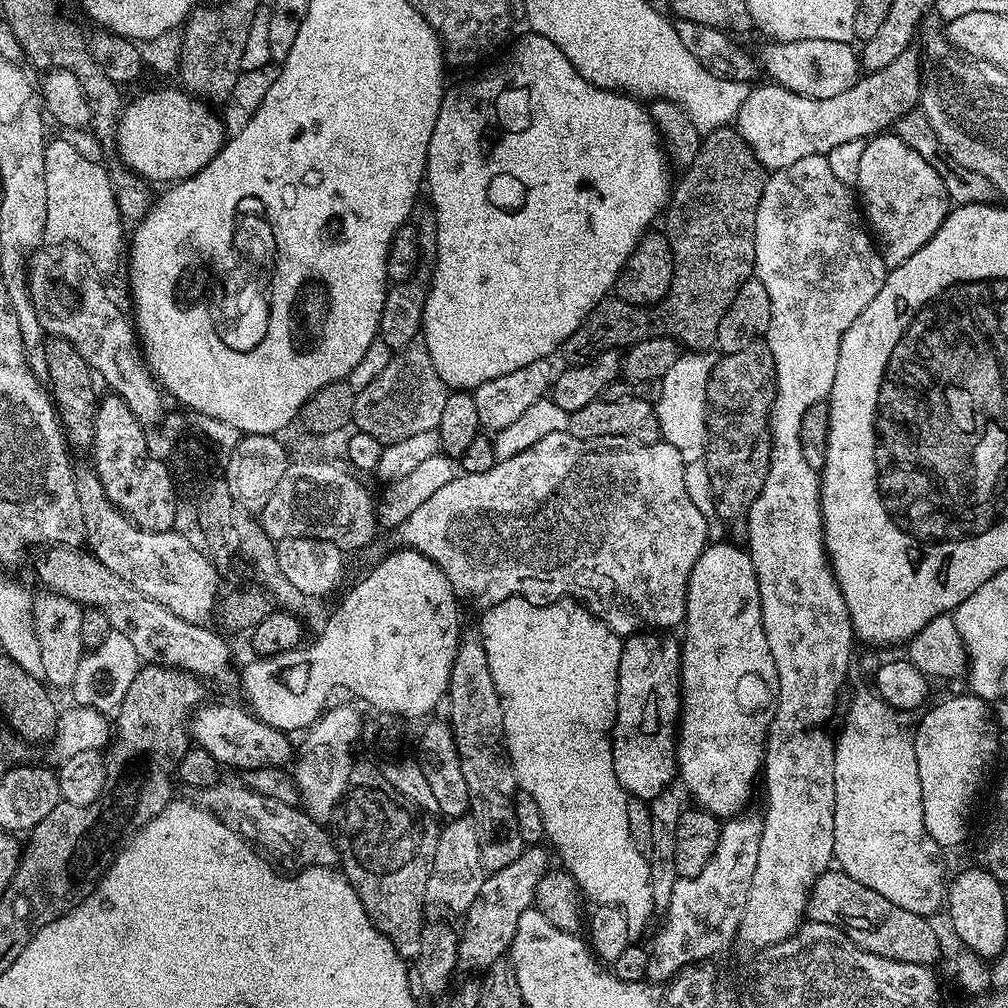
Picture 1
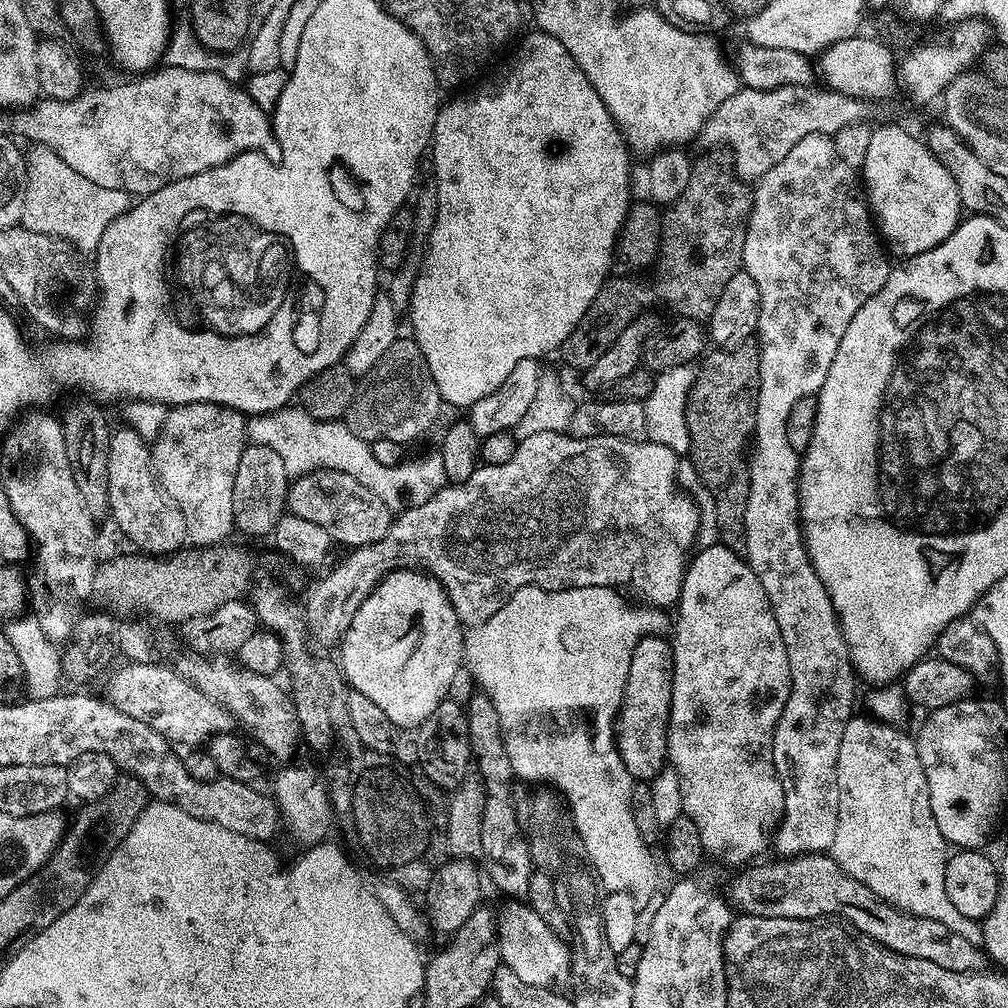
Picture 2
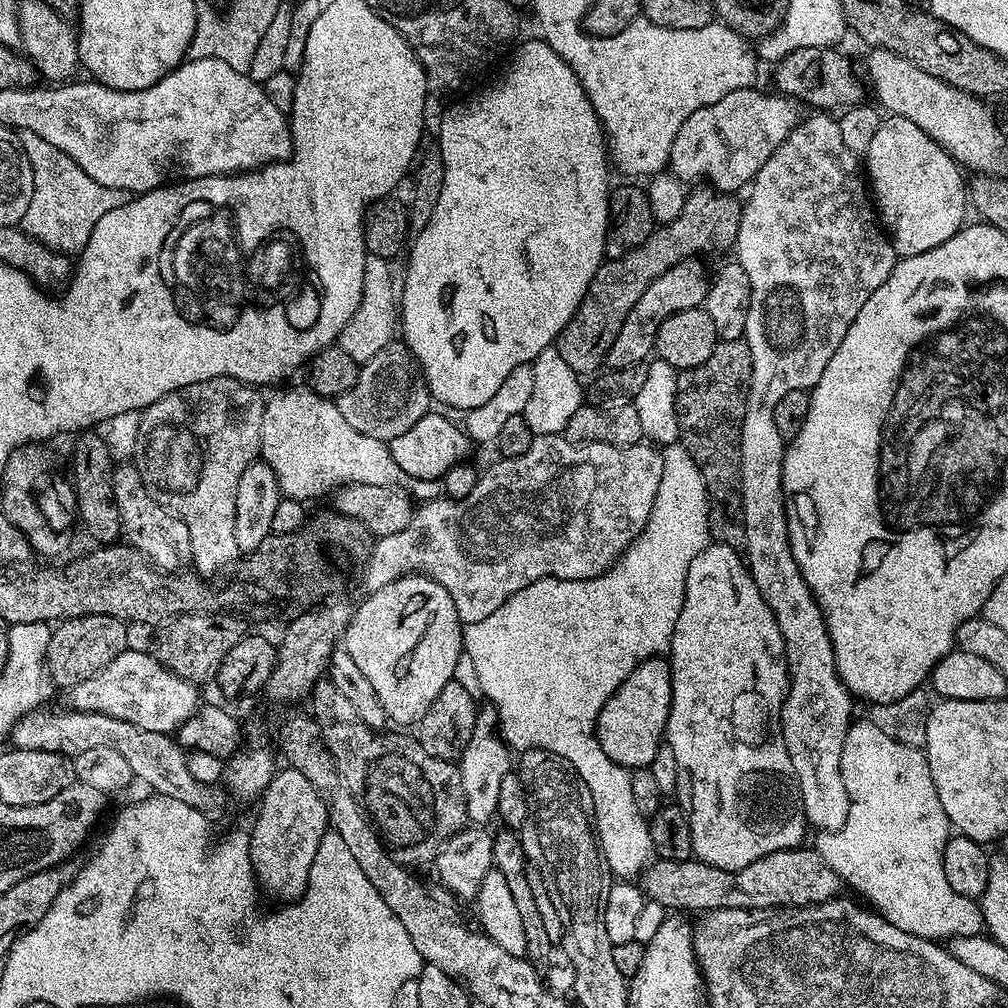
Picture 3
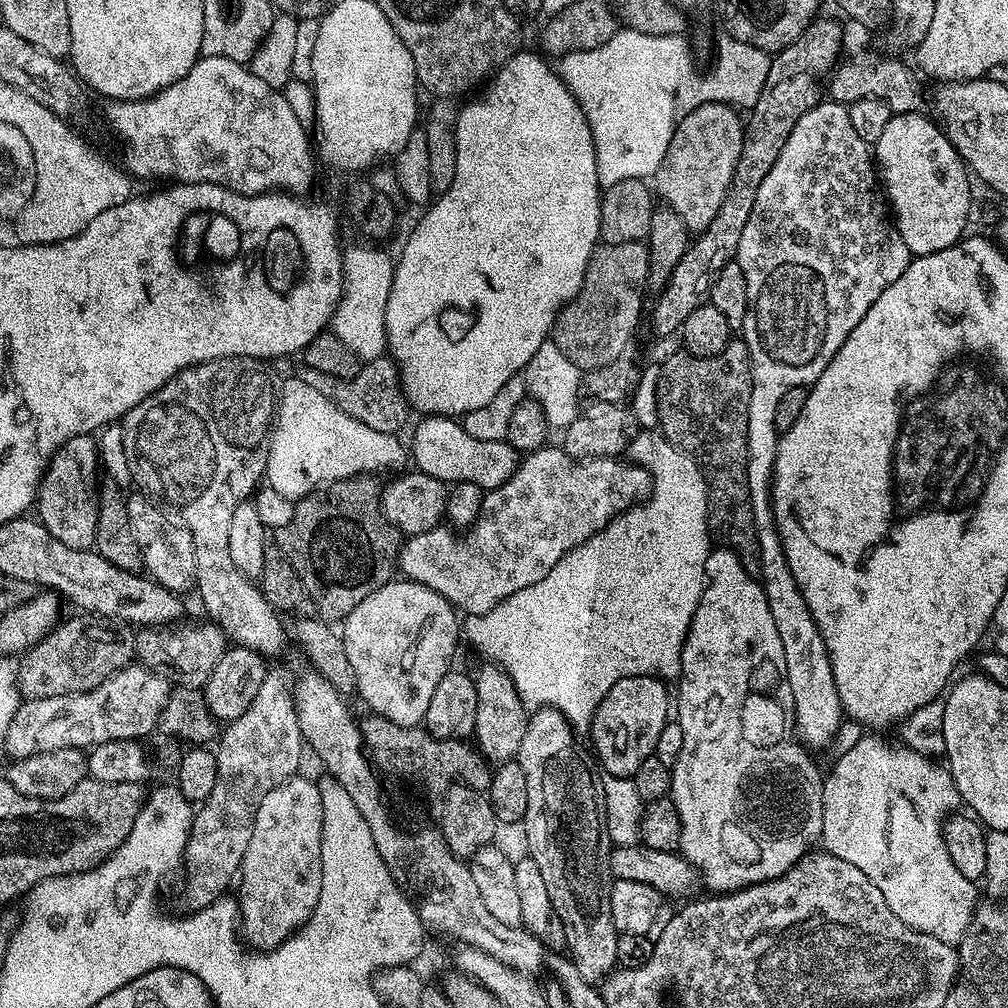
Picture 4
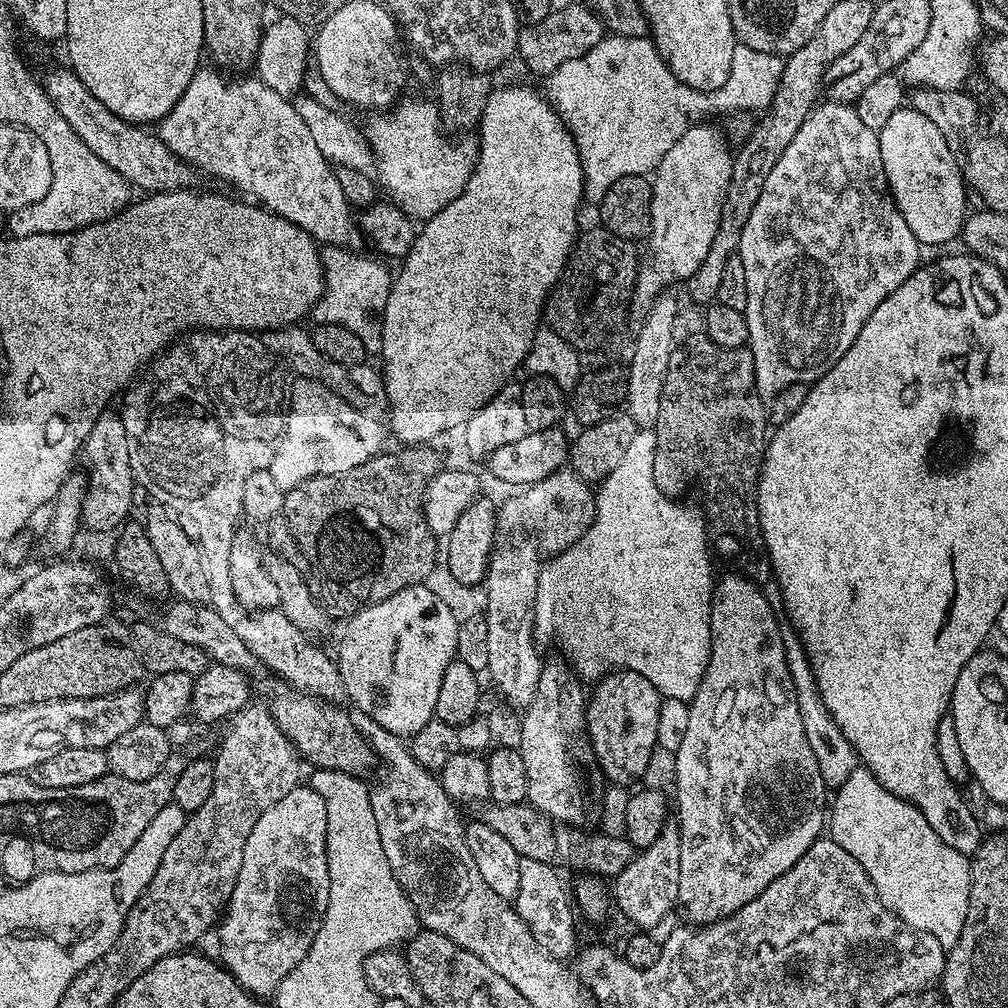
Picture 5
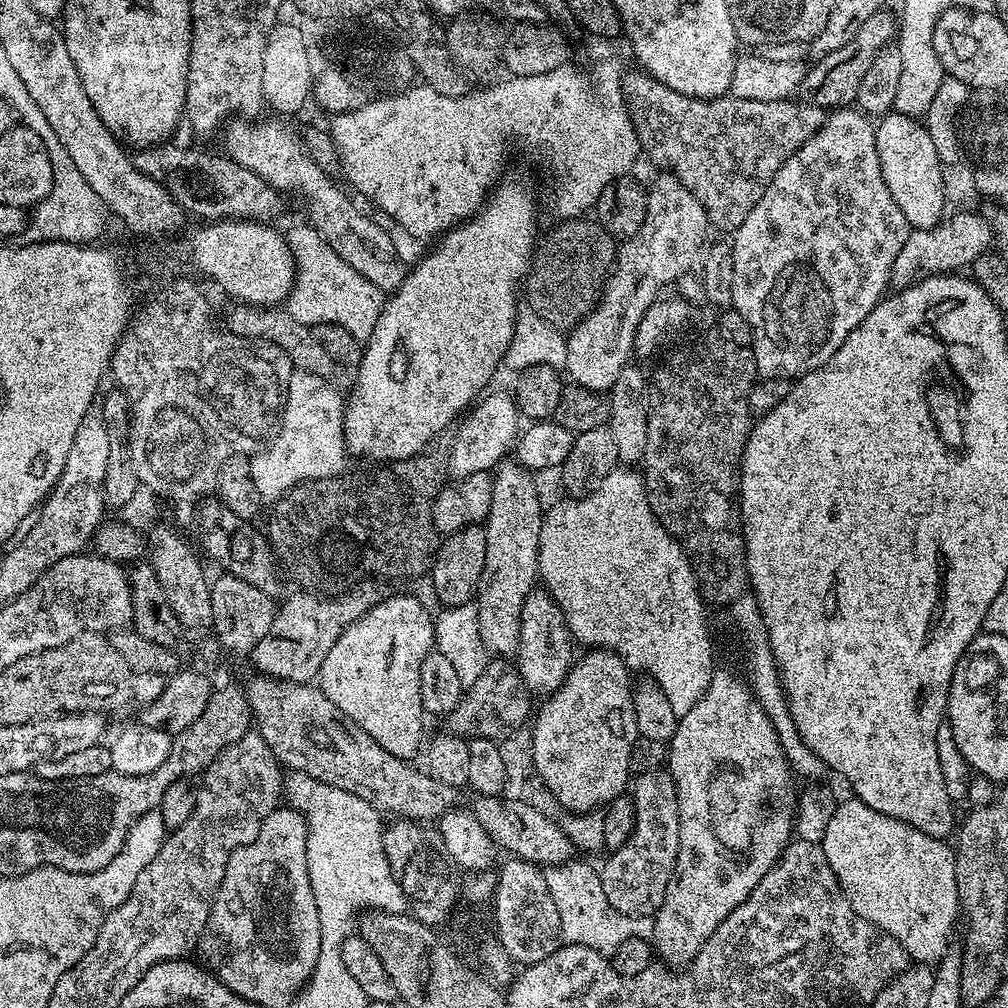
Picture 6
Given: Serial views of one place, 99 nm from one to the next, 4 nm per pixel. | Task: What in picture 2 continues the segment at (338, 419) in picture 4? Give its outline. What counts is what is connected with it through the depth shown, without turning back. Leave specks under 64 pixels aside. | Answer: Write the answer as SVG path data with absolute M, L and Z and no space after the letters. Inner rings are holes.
M285 406L251 417L246 424L247 439L258 446L270 446L270 450L282 458L282 466L286 466L289 477L297 478L322 470L341 471L372 490L396 514L405 508L422 506L422 502L434 498L434 494L449 483L438 454L432 454L429 460L418 464L385 463L375 457L373 445L358 438L358 434L348 429L347 423L321 418L303 406L292 407Z

